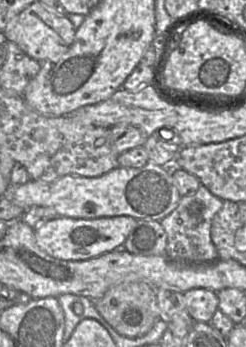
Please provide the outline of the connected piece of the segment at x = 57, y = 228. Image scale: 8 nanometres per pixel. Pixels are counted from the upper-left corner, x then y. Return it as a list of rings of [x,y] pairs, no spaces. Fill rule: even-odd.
[[[130,216],[74,219],[56,217],[35,228],[37,245],[46,253],[66,261],[82,261],[121,248],[137,219]]]

